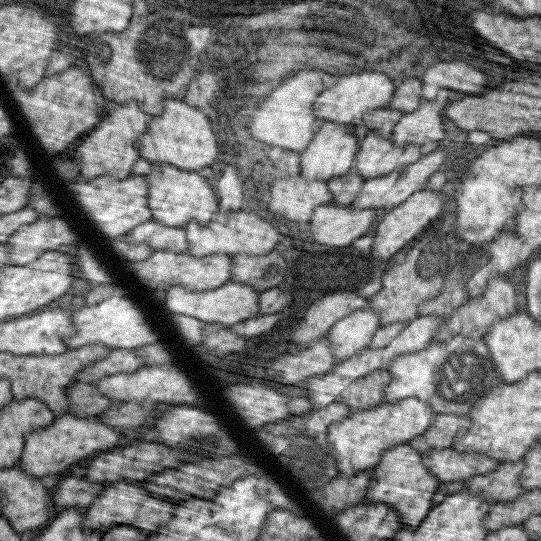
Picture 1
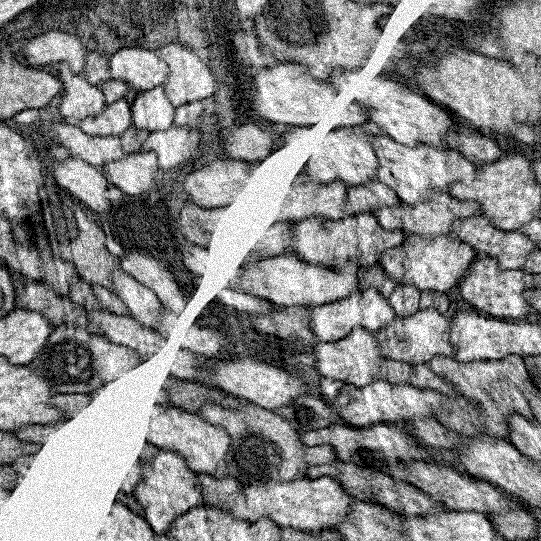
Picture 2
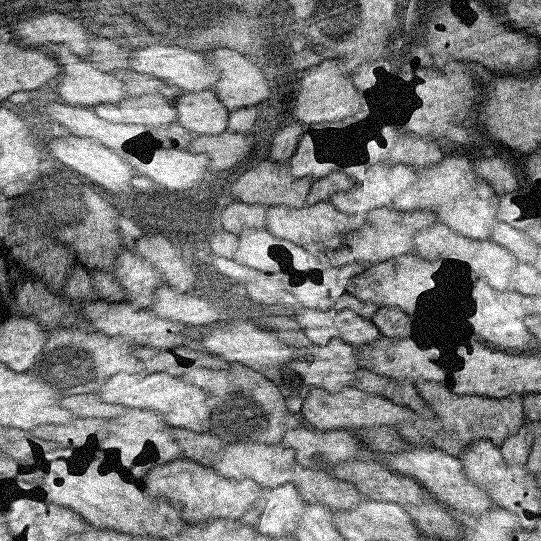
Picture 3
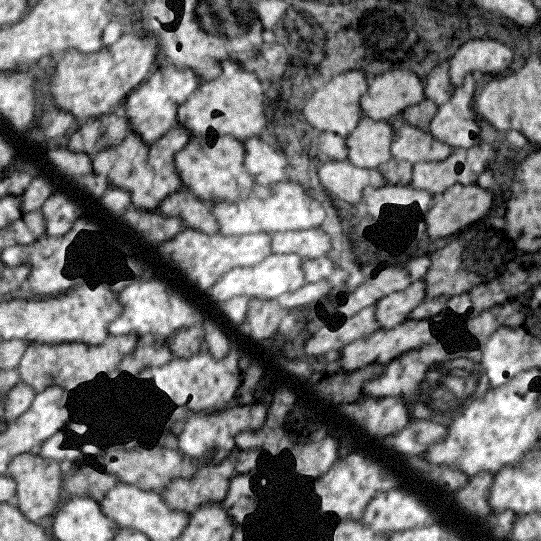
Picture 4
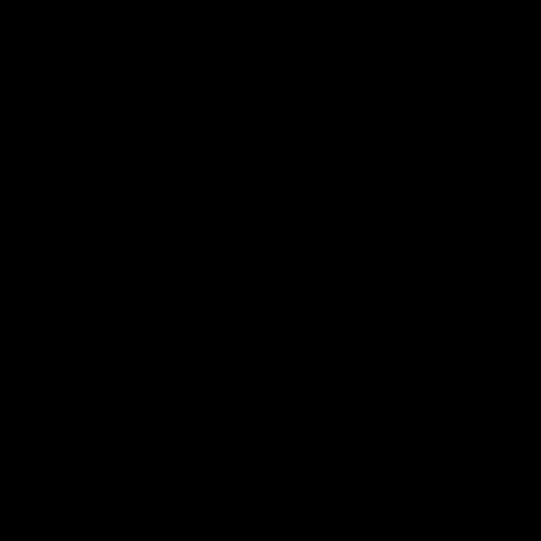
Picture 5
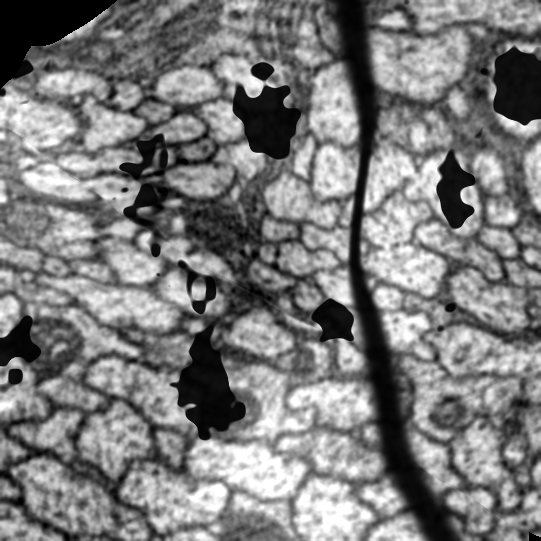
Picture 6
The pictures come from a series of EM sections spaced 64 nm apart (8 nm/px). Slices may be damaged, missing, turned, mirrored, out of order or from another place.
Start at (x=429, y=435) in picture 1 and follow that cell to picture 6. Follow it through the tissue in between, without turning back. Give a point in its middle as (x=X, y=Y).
(x=60, y=392)

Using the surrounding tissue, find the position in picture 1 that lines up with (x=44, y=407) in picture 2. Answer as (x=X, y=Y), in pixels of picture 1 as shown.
(x=480, y=433)

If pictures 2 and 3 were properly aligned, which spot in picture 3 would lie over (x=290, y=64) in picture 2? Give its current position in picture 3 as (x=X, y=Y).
(x=335, y=60)

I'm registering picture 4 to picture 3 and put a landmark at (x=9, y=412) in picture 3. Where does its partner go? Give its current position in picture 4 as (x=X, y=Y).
(x=488, y=447)

